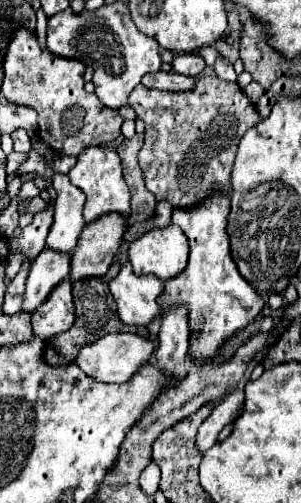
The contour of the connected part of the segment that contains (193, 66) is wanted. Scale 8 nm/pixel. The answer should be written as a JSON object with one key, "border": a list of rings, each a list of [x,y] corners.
{"border":[[[182,53],[182,55],[176,55],[174,61],[172,61],[172,71],[188,75],[188,77],[200,75],[204,67],[206,67],[204,59],[196,53]]]}

